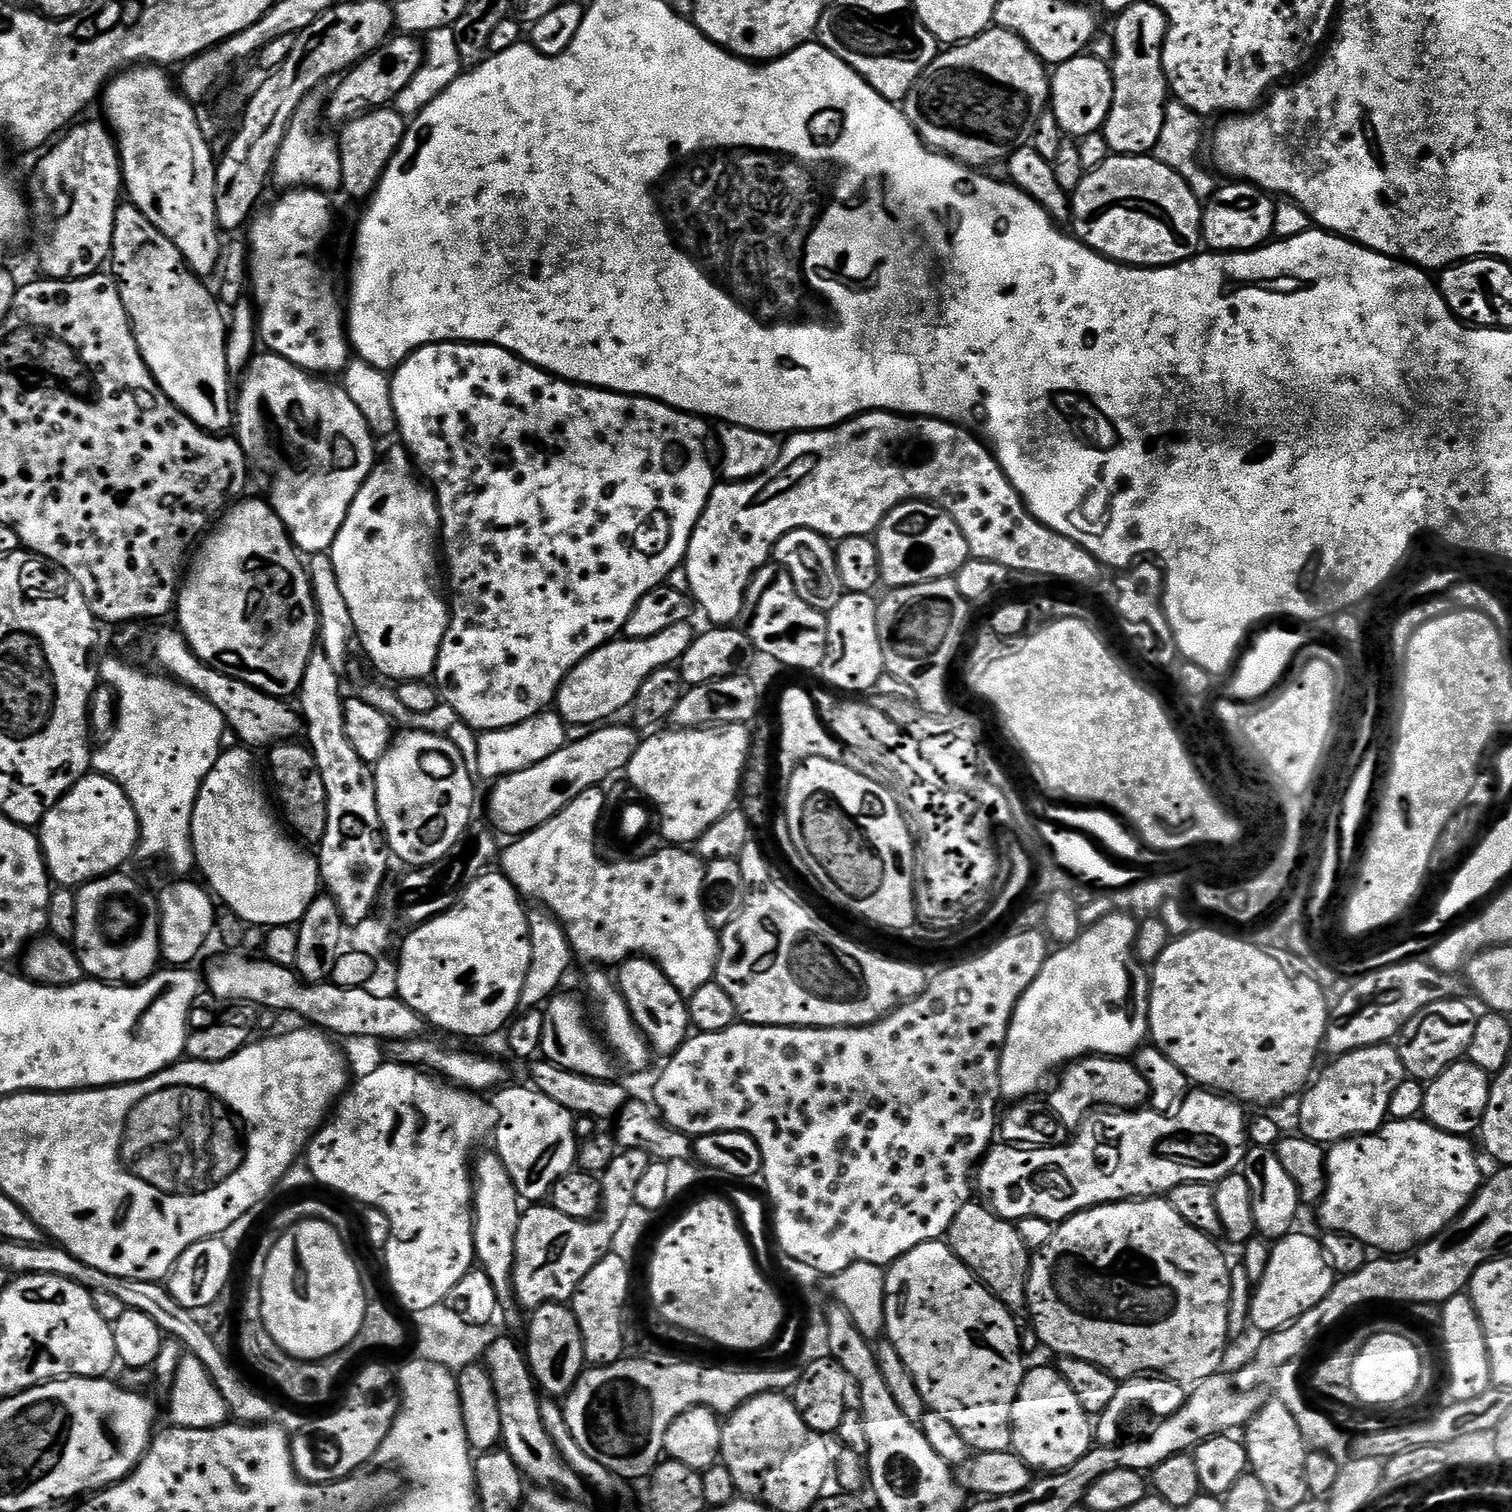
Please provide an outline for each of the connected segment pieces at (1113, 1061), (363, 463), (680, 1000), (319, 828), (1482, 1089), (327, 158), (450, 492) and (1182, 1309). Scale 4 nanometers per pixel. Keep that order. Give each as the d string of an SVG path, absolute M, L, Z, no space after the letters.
M1085 1056L1072 1061L1059 1073L1060 1081L1056 1084L1056 1089L1049 1096L1046 1096L1048 1107L1054 1110L1054 1114L1062 1121L1065 1128L1075 1130L1080 1127L1089 1112L1093 1110L1140 1110L1149 1103L1148 1087L1146 1081L1142 1079L1142 1074L1133 1066L1131 1059L1117 1058L1115 1056Z
M264 350L261 351L259 354L252 357L252 361L248 363L246 371L243 373L242 379L244 379L244 385L240 388L240 396L238 392L238 399L235 401L234 404L234 428L235 431L240 431L238 433L238 439L240 442L240 445L244 448L244 453L247 454L249 461L254 462L255 467L256 464L258 467L261 468L262 471L265 472L266 475L269 476L270 479L272 479L272 496L270 495L270 503L272 505L273 510L276 511L276 517L280 519L280 521L283 522L284 527L288 529L288 534L292 538L293 544L296 545L297 549L301 553L304 554L315 554L315 553L327 553L329 549L331 549L331 546L333 542L335 542L335 539L338 538L339 531L342 530L343 523L346 522L347 518L347 512L351 508L351 503L354 502L355 495L358 494L359 488L362 487L363 483L366 482L367 476L371 473L372 467L374 464L376 464L378 460L378 453L376 454L376 444L377 441L374 439L374 433L370 431L368 428L368 423L366 422L366 418L362 418L362 414L360 411L358 411L358 406L354 406L354 402L350 402L350 398L347 396L347 394L344 393L343 387L337 386L336 388L332 384L327 384L327 379L324 378L317 378L313 373L304 371L303 368L299 368L298 366L294 366L290 361L288 361L286 358L282 358L281 356L275 356L273 352Z
M629 956L619 965L618 972L618 991L624 995L638 1030L648 1039L649 1048L657 1057L671 1058L690 1035L687 999L670 982L670 978L666 978L663 970L646 956Z
M280 742L267 753L268 768L272 771L272 784L276 787L276 796L280 799L279 811L284 811L283 819L288 819L287 827L305 845L319 845L320 839L326 834L326 786L322 786L322 774L318 774L318 762L314 762L312 749L300 742Z
M1461 1058L1446 1066L1442 1074L1427 1081L1424 1090L1423 1119L1434 1125L1439 1132L1449 1132L1455 1136L1471 1137L1477 1131L1486 1114L1486 1106L1490 1102L1490 1090L1493 1077L1482 1066L1474 1066L1474 1062Z
M319 87L308 92L302 102L295 108L294 116L291 119L290 126L287 128L286 136L282 140L282 146L279 147L278 158L275 159L273 166L273 183L275 182L282 190L295 190L299 187L314 188L317 191L327 192L329 194L335 193L334 190L339 191L342 187L342 164L340 150L337 141L332 137L323 140L323 138L316 134L316 128L321 120L326 108L328 92L325 87Z
M427 344L411 352L391 373L390 379L396 432L404 439L400 440L419 475L435 493L440 511L438 540L442 545L443 563L448 563L450 619L434 673L439 699L452 706L469 727L480 732L526 722L526 718L534 718L555 701L561 682L570 675L573 666L582 663L602 645L617 639L624 631L626 618L630 618L641 598L661 587L668 575L683 565L694 526L718 483L717 469L713 461L712 464L708 461L708 452L704 449L704 439L708 436L704 424L707 423L693 413L680 412L644 396L623 396L621 392L605 392L603 388L589 388L559 379L497 344Z
M1141 1198L1138 1200L1119 1200L1117 1204L1099 1204L1093 1208L1082 1210L1078 1214L1074 1214L1069 1220L1056 1224L1056 1234L1050 1238L1050 1242L1046 1242L1046 1246L1035 1249L1034 1255L1031 1257L1028 1266L1028 1306L1027 1315L1032 1315L1030 1327L1036 1331L1036 1339L1041 1345L1044 1344L1052 1352L1057 1352L1057 1357L1063 1358L1082 1358L1082 1362L1090 1362L1094 1366L1098 1366L1104 1372L1108 1372L1111 1376L1117 1378L1135 1378L1141 1374L1159 1374L1169 1380L1176 1380L1179 1384L1185 1386L1195 1386L1201 1384L1206 1378L1217 1375L1221 1371L1220 1368L1224 1364L1224 1351L1230 1347L1228 1339L1228 1307L1230 1306L1230 1260L1224 1257L1222 1249L1216 1245L1217 1241L1211 1236L1202 1234L1194 1226L1190 1226L1190 1222L1186 1222L1186 1218L1182 1218L1182 1214L1178 1214L1178 1210L1174 1210L1174 1206L1170 1206L1167 1199L1164 1198Z

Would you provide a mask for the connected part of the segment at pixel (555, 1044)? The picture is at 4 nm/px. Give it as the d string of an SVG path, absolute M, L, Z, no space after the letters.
M566 992L557 993L547 1001L543 1013L540 1054L545 1061L592 1080L611 1081L615 1077L615 1061L601 1039L597 1035L595 1037L588 1028L588 1022L584 1018L584 1006L578 999Z

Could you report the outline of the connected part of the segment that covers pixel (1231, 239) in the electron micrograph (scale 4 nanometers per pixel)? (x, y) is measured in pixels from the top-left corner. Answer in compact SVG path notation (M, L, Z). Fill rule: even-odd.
M1228 182L1207 197L1200 214L1200 235L1214 252L1250 252L1269 243L1274 226L1273 197L1247 182Z

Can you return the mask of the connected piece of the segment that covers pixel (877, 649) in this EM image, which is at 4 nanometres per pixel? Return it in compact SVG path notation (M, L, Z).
M845 592L838 606L827 612L826 658L819 666L818 675L829 684L825 684L829 689L844 694L871 693L878 678L885 674L882 642L878 638L877 603L871 592Z

